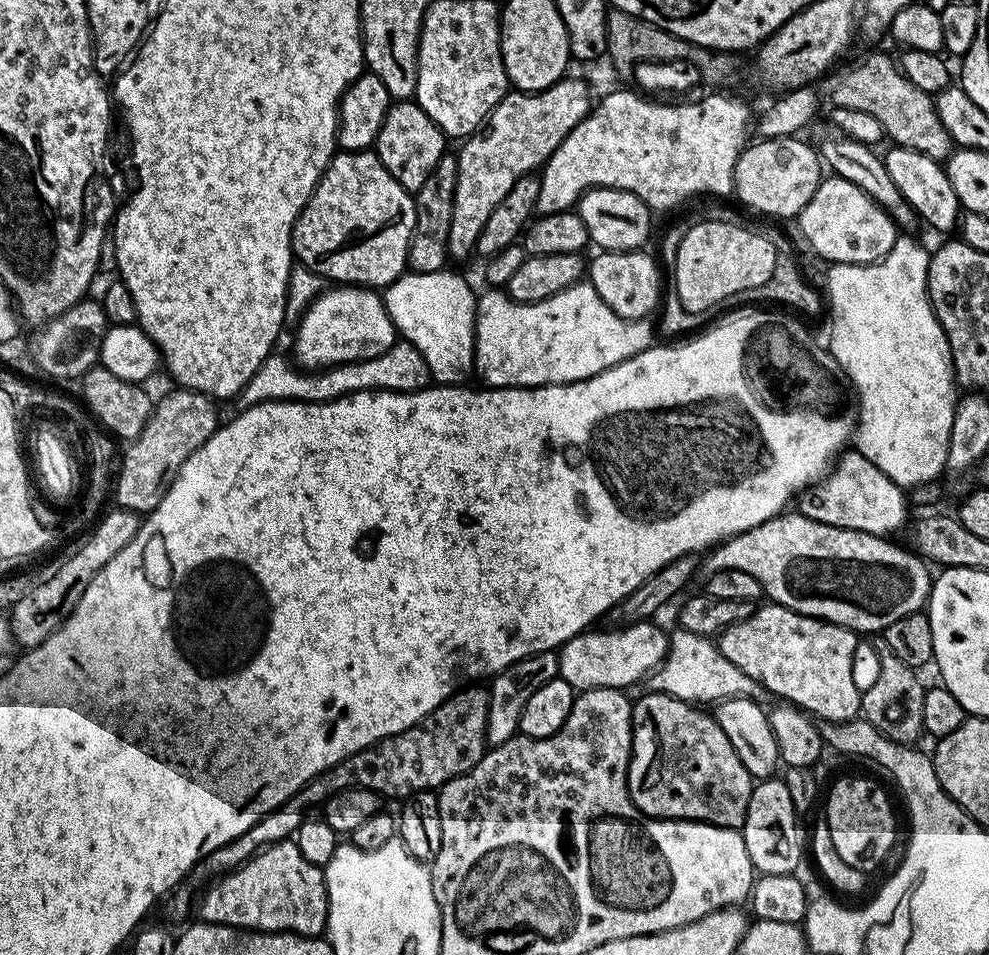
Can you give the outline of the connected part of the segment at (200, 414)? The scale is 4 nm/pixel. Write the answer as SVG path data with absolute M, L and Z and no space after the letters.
M176 386L173 389L173 392L155 401L142 434L138 434L138 438L125 447L128 449L124 452L124 461L121 464L119 461L118 475L114 480L115 503L131 512L153 512L174 482L178 470L182 470L186 458L190 458L194 450L202 447L216 433L217 401L188 388Z

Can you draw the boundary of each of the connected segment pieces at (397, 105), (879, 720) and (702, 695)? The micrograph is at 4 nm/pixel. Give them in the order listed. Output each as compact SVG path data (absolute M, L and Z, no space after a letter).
M415 99L398 100L389 103L382 130L378 130L374 151L386 171L407 192L415 194L422 186L422 182L430 178L434 166L438 166L438 162L446 154L444 143L444 131L433 122L430 114L426 114L426 110L422 110L422 106L416 103Z
M881 641L878 646L878 670L872 684L861 693L861 715L870 722L875 729L879 730L888 740L896 740L899 744L911 745L919 735L923 735L922 705L925 702L925 685L922 686L915 669L912 669L889 649L885 642Z
M677 627L675 631L676 633L673 631L669 635L666 658L659 668L647 677L647 691L664 692L693 706L715 706L721 700L729 700L735 696L744 696L747 700L757 702L765 699L763 686L754 682L750 674L742 674L742 670L738 670L738 666L734 666L734 662L730 662L730 658L722 654L715 639L690 634L690 630L682 627Z

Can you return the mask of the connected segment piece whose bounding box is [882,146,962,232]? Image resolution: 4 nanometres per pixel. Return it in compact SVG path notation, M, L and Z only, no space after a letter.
M889 147L882 159L890 178L894 178L894 186L906 198L906 202L915 211L921 221L924 220L932 228L940 232L948 232L957 227L962 220L962 209L958 202L958 194L954 194L954 186L950 186L948 169L943 163L926 154L918 154L913 148Z

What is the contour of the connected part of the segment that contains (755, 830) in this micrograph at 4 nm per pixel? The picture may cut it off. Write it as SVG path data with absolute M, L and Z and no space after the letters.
M761 779L750 794L750 806L742 829L746 850L750 850L750 862L757 873L786 874L797 871L800 859L806 856L806 844L800 841L800 828L796 823L798 817L794 802L783 779Z

